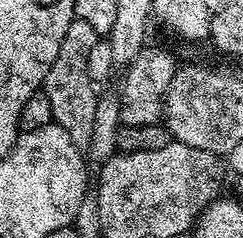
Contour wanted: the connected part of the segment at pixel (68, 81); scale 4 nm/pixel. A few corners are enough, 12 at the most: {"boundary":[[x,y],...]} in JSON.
{"boundary":[[71,21],[41,89],[52,122],[80,147],[92,138],[101,34]]}

